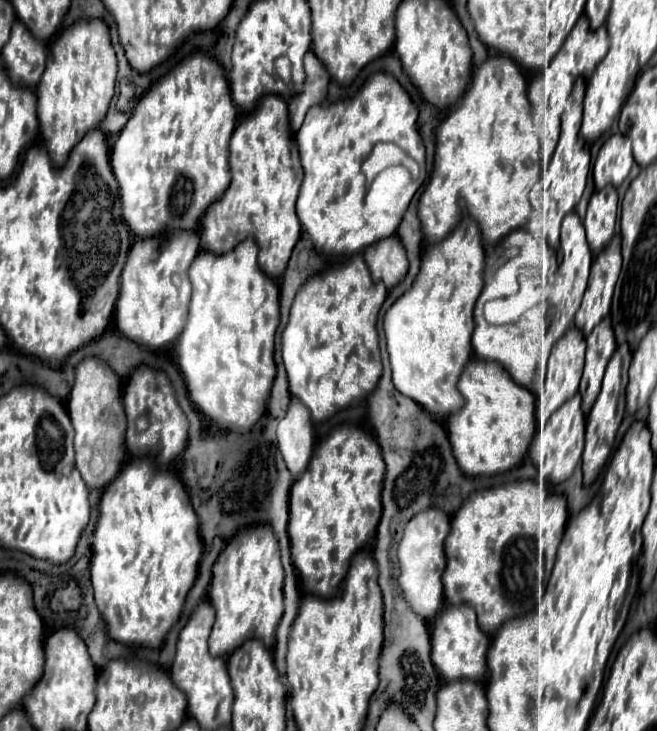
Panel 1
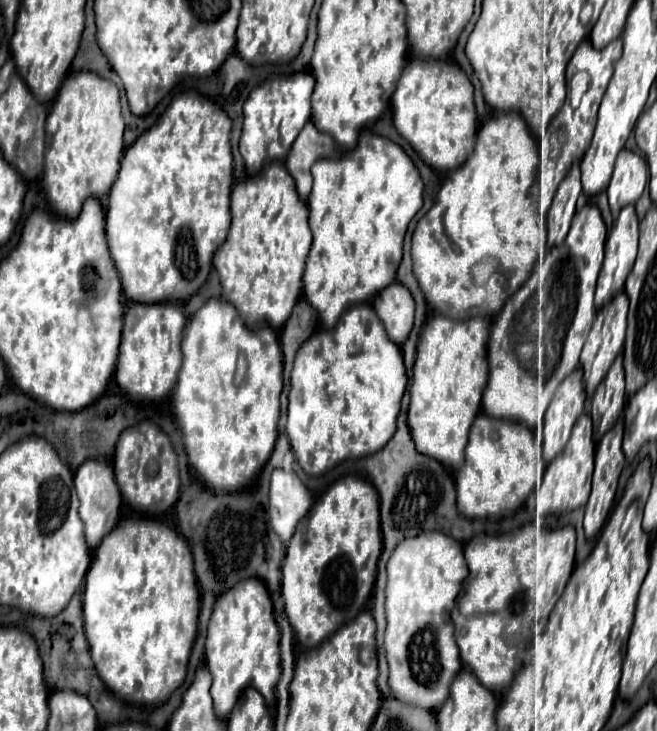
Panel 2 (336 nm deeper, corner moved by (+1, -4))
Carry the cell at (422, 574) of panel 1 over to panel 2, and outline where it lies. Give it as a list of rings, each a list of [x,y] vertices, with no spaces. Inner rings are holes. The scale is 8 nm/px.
[[[427,531],[427,533],[421,533],[421,535],[417,535],[417,537],[411,537],[411,539],[401,541],[401,543],[395,547],[395,551],[393,551],[393,555],[391,555],[389,563],[387,563],[387,589],[385,589],[385,597],[387,597],[387,599],[385,599],[387,631],[385,631],[385,653],[387,653],[387,663],[389,663],[389,687],[391,687],[391,691],[393,691],[393,695],[395,695],[397,699],[401,699],[401,701],[405,701],[405,703],[415,703],[415,705],[419,705],[419,707],[423,707],[423,709],[429,709],[429,711],[437,711],[437,709],[443,705],[443,701],[447,699],[447,695],[449,695],[449,685],[451,685],[455,673],[461,669],[461,659],[459,659],[459,655],[457,655],[457,643],[455,643],[455,639],[453,639],[453,623],[449,623],[449,613],[451,613],[451,609],[453,609],[453,605],[455,605],[455,597],[457,597],[459,589],[461,589],[461,581],[463,581],[467,575],[469,575],[469,567],[467,567],[465,557],[463,557],[463,545],[461,545],[459,541],[455,541],[453,537],[441,533],[441,531]]]

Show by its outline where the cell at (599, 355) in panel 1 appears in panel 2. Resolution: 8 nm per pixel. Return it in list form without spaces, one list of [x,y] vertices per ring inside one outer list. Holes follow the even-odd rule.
[[[617,355],[613,367],[599,383],[591,399],[591,419],[593,437],[599,441],[605,431],[609,431],[625,405],[625,379],[623,379],[623,355]]]

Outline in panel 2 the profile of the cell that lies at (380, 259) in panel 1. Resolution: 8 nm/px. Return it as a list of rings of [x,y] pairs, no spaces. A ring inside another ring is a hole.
[[[395,281],[389,287],[385,287],[385,291],[377,295],[377,299],[373,299],[373,307],[377,317],[385,325],[389,339],[401,345],[413,327],[415,303],[409,295],[409,289]]]

